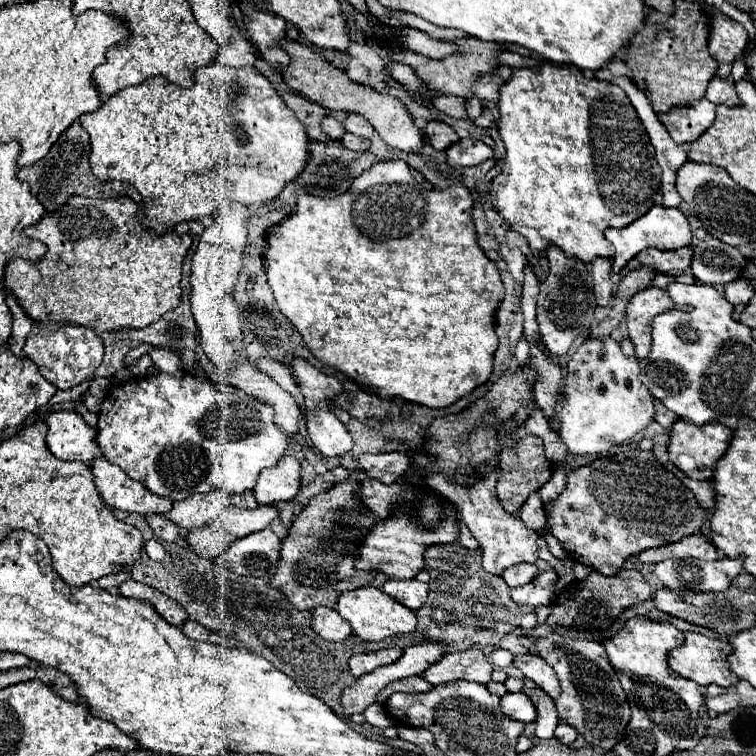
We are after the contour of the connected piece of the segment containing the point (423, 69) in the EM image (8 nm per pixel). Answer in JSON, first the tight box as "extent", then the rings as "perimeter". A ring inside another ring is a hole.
{"extent":[394,37,502,103],"perimeter":[[[474,37],[458,41],[458,45],[460,45],[460,51],[452,57],[442,59],[442,61],[434,61],[430,57],[424,57],[420,53],[412,53],[412,51],[406,51],[402,57],[396,57],[394,61],[404,61],[404,63],[412,65],[414,69],[418,69],[418,75],[430,87],[428,95],[446,93],[446,95],[460,95],[460,97],[466,97],[466,99],[476,95],[484,103],[498,101],[498,89],[500,89],[502,81],[500,79],[488,79],[488,77],[478,81],[478,75],[488,75],[494,67],[498,67],[496,55],[502,47],[498,43],[488,43],[488,41],[480,41],[480,39],[474,39]]]}

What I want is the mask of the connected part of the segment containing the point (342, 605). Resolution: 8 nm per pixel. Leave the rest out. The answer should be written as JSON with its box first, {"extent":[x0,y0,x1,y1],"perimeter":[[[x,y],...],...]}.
{"extent":[336,585,416,641],"perimeter":[[[374,585],[342,593],[338,597],[336,611],[352,625],[354,635],[358,635],[364,641],[382,641],[398,633],[410,633],[416,627],[414,611],[410,611],[408,607],[402,607],[402,603],[396,603],[396,599],[390,599],[390,595],[386,595],[382,589]]]}

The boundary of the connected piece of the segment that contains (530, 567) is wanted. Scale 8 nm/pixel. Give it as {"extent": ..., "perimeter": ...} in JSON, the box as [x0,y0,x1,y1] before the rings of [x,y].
{"extent":[502,563,540,587],"perimeter":[[[518,563],[514,567],[508,567],[502,573],[502,577],[508,583],[508,587],[520,587],[524,583],[530,583],[538,573],[540,573],[540,569],[534,563]]]}

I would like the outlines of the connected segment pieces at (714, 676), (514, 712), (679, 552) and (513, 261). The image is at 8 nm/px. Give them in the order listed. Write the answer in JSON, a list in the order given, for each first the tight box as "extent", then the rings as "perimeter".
[{"extent":[668,631,738,687],"perimeter":[[[690,631],[686,633],[682,647],[668,653],[668,663],[678,675],[700,685],[716,683],[720,687],[732,687],[738,683],[738,677],[728,667],[730,653],[732,647],[728,641]]]},{"extent":[500,693,536,723],"perimeter":[[[506,693],[500,701],[502,705],[502,713],[512,717],[514,721],[522,721],[522,723],[532,723],[536,719],[536,711],[534,705],[530,703],[530,699],[526,699],[524,693]]]},{"extent":[638,535,716,563],"perimeter":[[[688,535],[678,543],[670,543],[670,545],[656,547],[656,549],[646,549],[638,553],[640,563],[660,563],[666,559],[682,559],[682,557],[714,561],[716,547],[710,541],[706,541],[702,535]]]},{"extent":[498,245,526,297],"perimeter":[[[506,245],[498,247],[498,251],[500,251],[500,255],[502,255],[502,257],[508,261],[508,271],[512,273],[514,283],[516,283],[516,297],[520,297],[522,269],[524,269],[524,265],[526,265],[526,257],[524,257],[520,251],[516,251],[516,249],[508,249]]]}]

